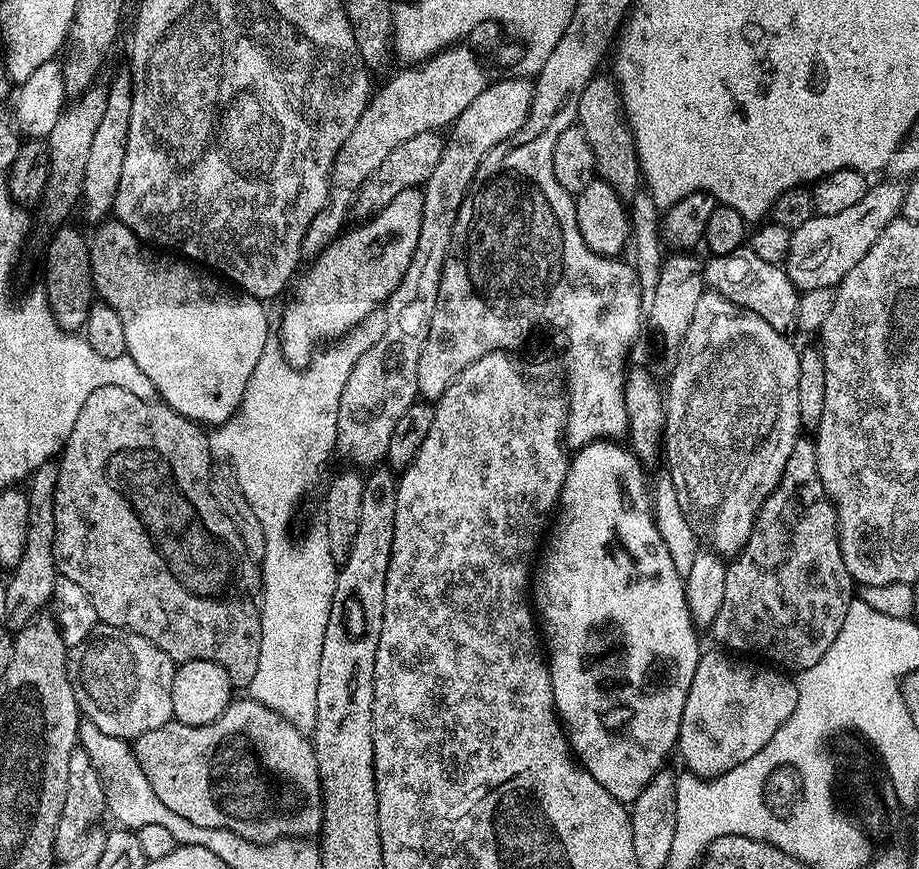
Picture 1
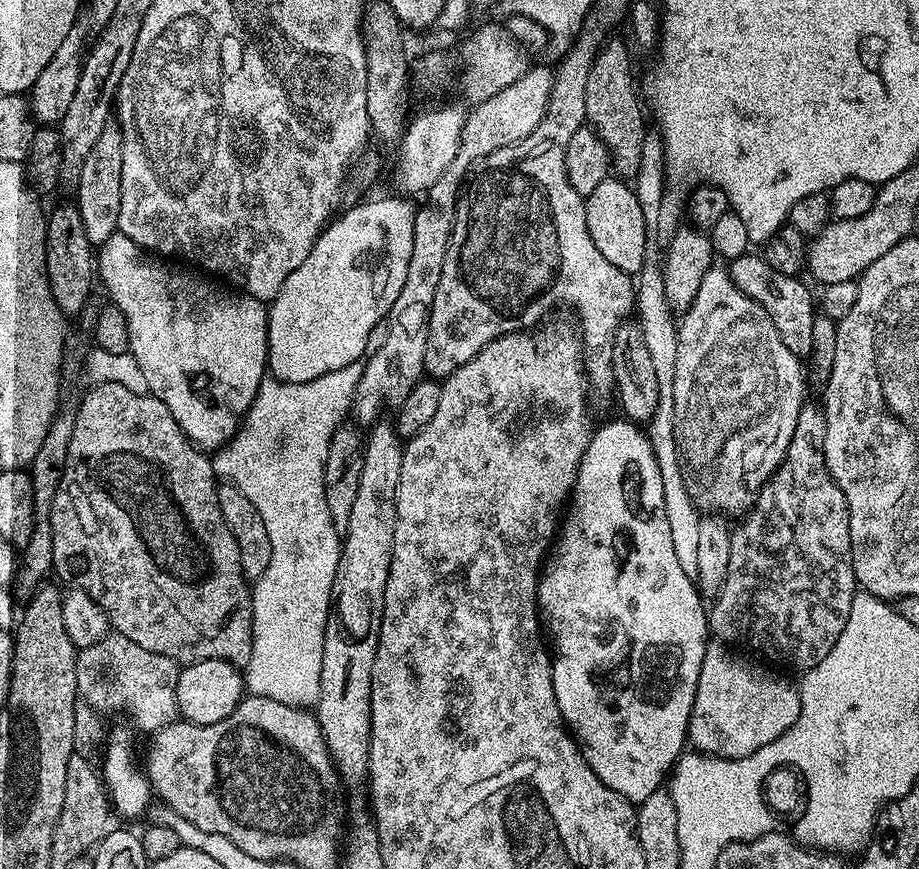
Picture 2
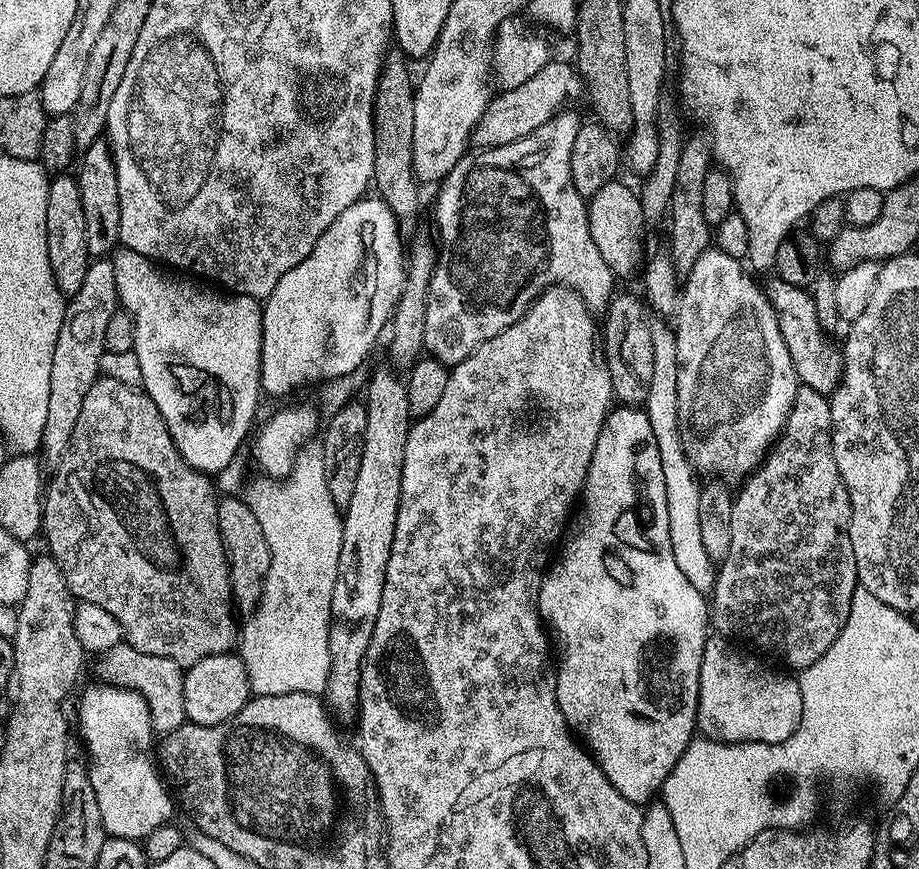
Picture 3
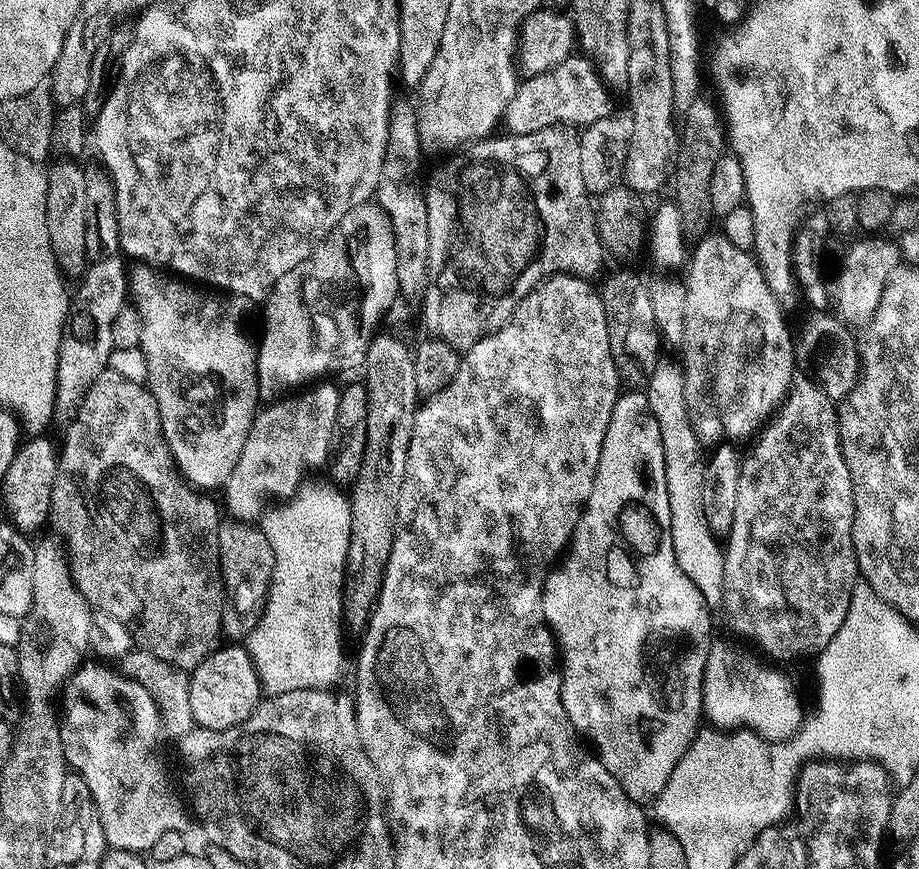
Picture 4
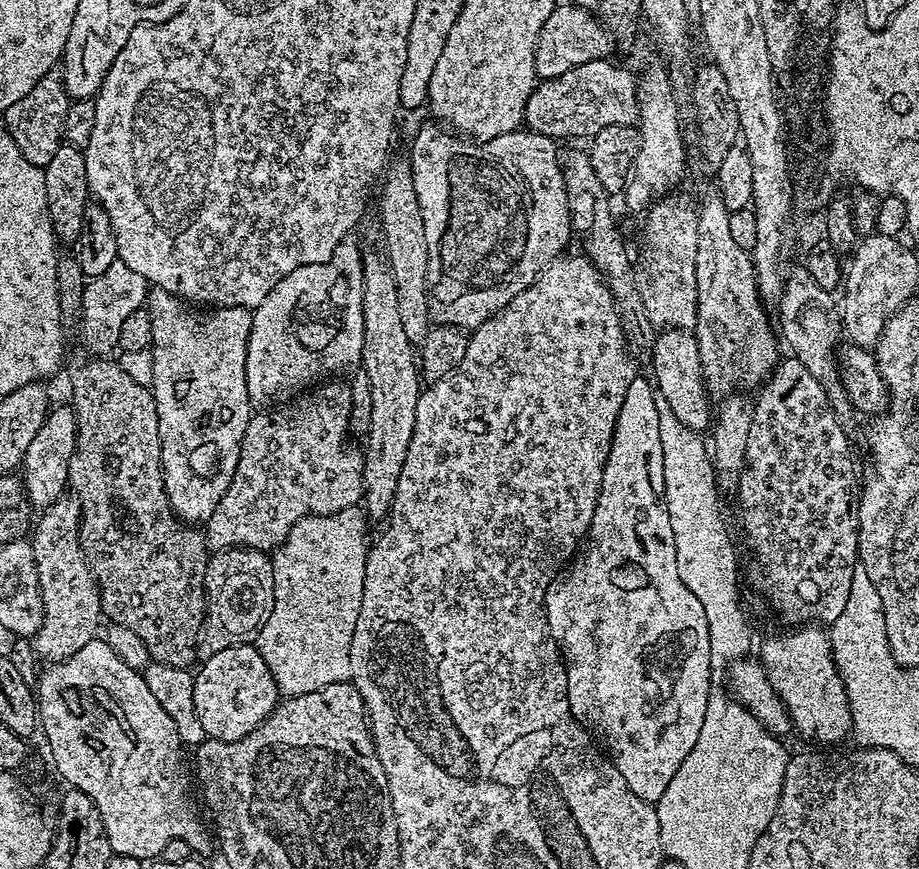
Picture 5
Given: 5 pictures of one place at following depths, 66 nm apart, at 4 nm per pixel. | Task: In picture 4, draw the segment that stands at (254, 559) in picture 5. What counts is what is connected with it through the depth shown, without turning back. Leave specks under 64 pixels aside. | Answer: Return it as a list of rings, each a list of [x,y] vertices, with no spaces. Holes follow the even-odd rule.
[[[229,525],[221,527],[216,534],[218,580],[222,585],[225,603],[220,627],[223,635],[232,639],[229,641],[244,642],[254,630],[254,626],[258,626],[268,601],[268,591],[274,570],[274,550],[263,531],[257,527]]]

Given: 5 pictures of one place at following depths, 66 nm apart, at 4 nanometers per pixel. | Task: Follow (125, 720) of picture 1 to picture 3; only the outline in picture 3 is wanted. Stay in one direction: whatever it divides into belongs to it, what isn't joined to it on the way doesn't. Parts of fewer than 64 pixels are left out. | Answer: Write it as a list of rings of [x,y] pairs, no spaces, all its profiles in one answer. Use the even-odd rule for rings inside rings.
[[[127,642],[115,644],[109,652],[103,653],[96,664],[96,672],[106,684],[117,684],[120,688],[134,690],[148,703],[152,715],[152,727],[157,733],[167,734],[178,730],[186,722],[186,702],[184,701],[185,669],[170,658],[146,654],[131,648]]]

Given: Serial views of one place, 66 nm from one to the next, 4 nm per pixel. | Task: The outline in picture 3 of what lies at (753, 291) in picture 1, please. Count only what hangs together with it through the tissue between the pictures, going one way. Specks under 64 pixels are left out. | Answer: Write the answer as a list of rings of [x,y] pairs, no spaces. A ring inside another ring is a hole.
[[[774,278],[766,284],[768,301],[778,318],[786,350],[790,350],[792,365],[796,371],[797,381],[803,387],[818,390],[818,394],[831,397],[844,378],[844,357],[841,349],[824,348],[825,329],[820,327],[820,315],[816,309],[817,297],[811,296],[807,288],[799,288],[781,278]]]

